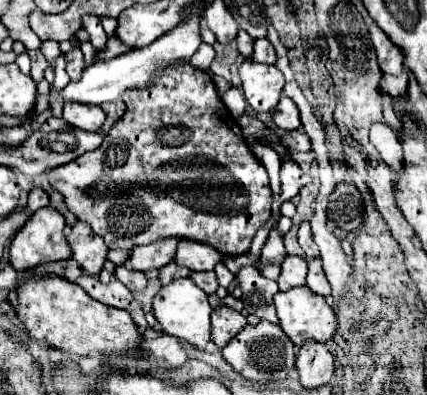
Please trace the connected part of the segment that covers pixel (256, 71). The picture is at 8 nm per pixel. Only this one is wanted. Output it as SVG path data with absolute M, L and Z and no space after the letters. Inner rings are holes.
M243 61L239 65L239 77L245 99L257 113L273 111L277 107L285 85L285 77L275 65Z

